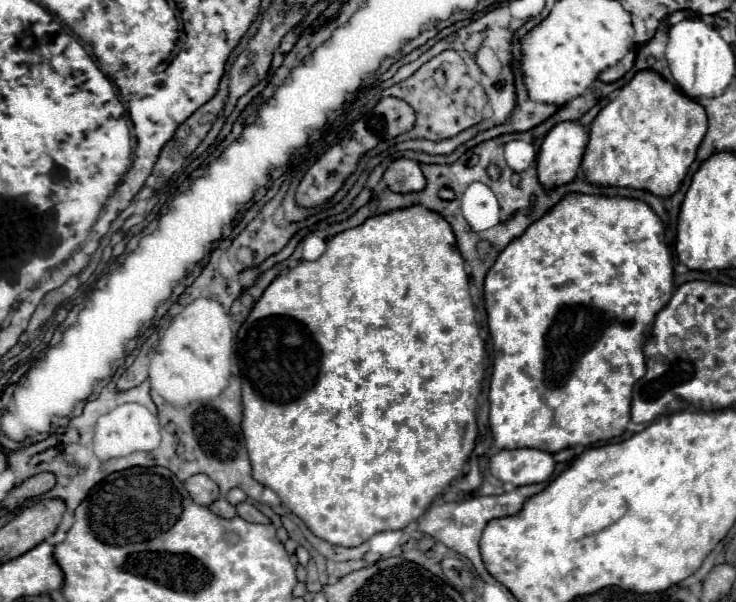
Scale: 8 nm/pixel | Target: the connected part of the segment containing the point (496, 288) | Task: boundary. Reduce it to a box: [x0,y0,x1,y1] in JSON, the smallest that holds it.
[484,194,674,452]

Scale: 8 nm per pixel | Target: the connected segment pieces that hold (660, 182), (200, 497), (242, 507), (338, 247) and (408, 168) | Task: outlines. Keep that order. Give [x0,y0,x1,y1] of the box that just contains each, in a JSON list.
[[582,70,706,198],[184,474,220,506],[236,502,270,524],[238,206,484,546],[384,158,424,192]]

